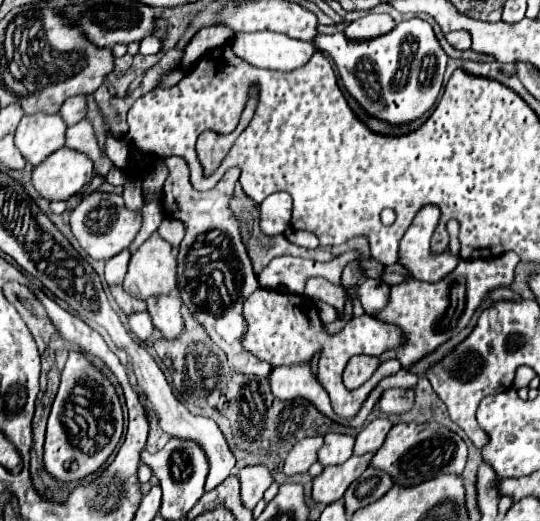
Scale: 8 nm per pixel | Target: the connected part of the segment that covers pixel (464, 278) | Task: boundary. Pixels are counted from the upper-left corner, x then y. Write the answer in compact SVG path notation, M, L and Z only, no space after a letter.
M513 251L503 253L493 259L459 259L457 267L439 283L425 283L411 279L401 285L391 287L391 301L389 305L379 311L375 317L381 321L391 321L397 327L405 329L407 341L405 347L385 351L379 357L373 355L355 355L345 367L343 373L343 383L347 389L357 389L361 387L375 371L377 367L387 361L387 359L396 358L402 364L402 368L409 371L417 361L433 353L437 347L447 343L453 335L461 333L475 309L483 303L483 299L497 287L511 287L515 281L515 265L517 265L517 255Z

